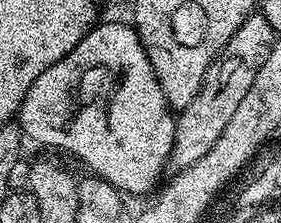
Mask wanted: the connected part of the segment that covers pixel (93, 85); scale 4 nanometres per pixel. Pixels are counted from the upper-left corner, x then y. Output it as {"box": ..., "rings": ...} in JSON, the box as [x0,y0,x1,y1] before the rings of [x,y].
{"box":[18,21,176,195],"rings":[[[108,21],[105,25],[93,25],[74,51],[54,63],[54,67],[42,71],[42,75],[32,78],[30,91],[26,91],[20,104],[18,124],[29,142],[32,140],[48,149],[62,149],[77,157],[89,174],[106,179],[106,183],[121,193],[131,195],[151,194],[161,184],[160,176],[164,173],[164,165],[166,169],[169,164],[174,147],[176,118],[166,95],[162,95],[154,67],[150,67],[150,59],[135,28],[120,21]]]}

